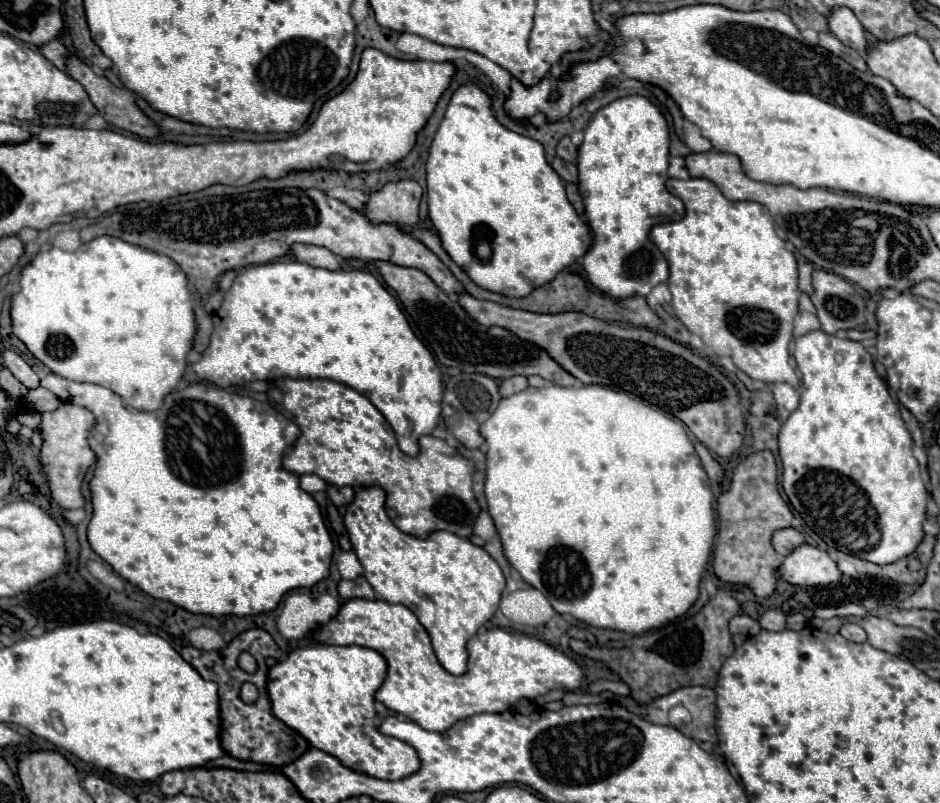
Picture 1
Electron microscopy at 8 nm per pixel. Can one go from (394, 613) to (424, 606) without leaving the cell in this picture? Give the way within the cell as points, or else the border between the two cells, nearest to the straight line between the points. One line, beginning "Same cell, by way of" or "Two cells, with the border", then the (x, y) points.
Two cells, with the border (378, 598), (392, 604), (403, 604), (416, 615), (420, 624), (428, 632), (438, 659)

